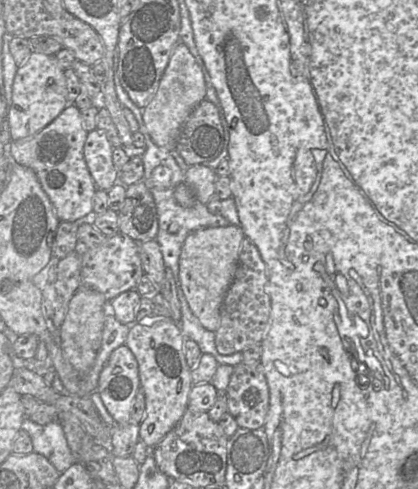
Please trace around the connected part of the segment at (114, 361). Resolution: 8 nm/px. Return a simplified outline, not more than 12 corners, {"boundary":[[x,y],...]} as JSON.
{"boundary":[[117,347],[97,388],[117,425],[140,389],[134,354]]}

